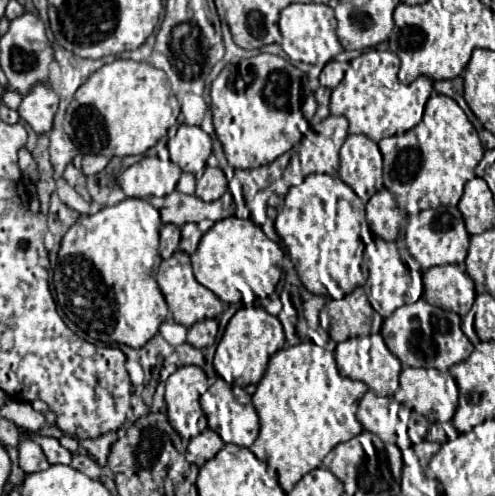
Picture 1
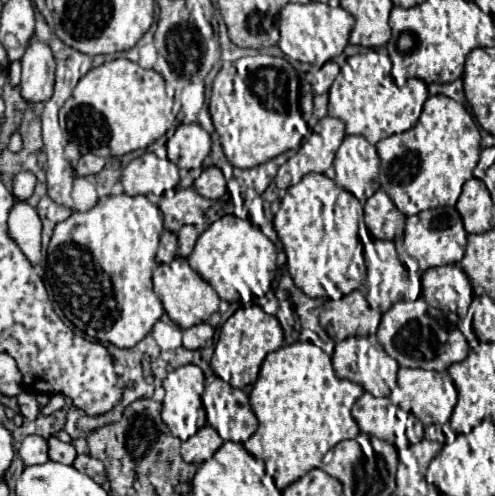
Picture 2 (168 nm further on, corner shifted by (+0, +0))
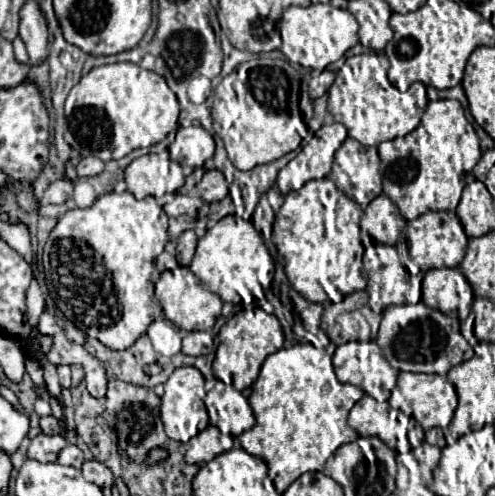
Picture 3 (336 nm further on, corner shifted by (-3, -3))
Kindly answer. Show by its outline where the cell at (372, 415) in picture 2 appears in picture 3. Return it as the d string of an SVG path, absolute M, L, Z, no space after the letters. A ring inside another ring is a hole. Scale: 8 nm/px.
M363 396L349 412L349 424L357 430L359 436L377 436L389 448L395 448L397 438L389 428L387 414L389 414L387 402L377 402L371 396Z

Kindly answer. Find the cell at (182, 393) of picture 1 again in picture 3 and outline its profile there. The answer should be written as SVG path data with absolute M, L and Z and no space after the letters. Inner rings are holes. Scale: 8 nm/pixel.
M177 368L169 380L165 382L165 394L161 398L161 420L165 424L165 434L177 442L189 442L195 434L209 426L209 414L203 404L205 388L203 388L203 374L193 368Z

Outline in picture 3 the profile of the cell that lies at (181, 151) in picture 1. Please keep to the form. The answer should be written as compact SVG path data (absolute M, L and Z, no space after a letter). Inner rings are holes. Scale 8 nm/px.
M203 126L179 128L173 144L169 146L171 160L179 166L201 168L215 152L215 140Z

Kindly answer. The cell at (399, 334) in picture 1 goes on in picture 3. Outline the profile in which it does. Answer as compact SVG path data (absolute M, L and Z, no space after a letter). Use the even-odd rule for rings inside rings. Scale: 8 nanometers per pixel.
M423 302L387 306L387 310L383 312L377 346L383 350L383 356L387 358L387 362L397 370L447 376L447 372L453 366L473 358L471 346L474 347L479 342L474 334L474 321L475 315L471 312L467 319L461 322L461 332L459 332L457 318L445 316L443 312L429 308Z

